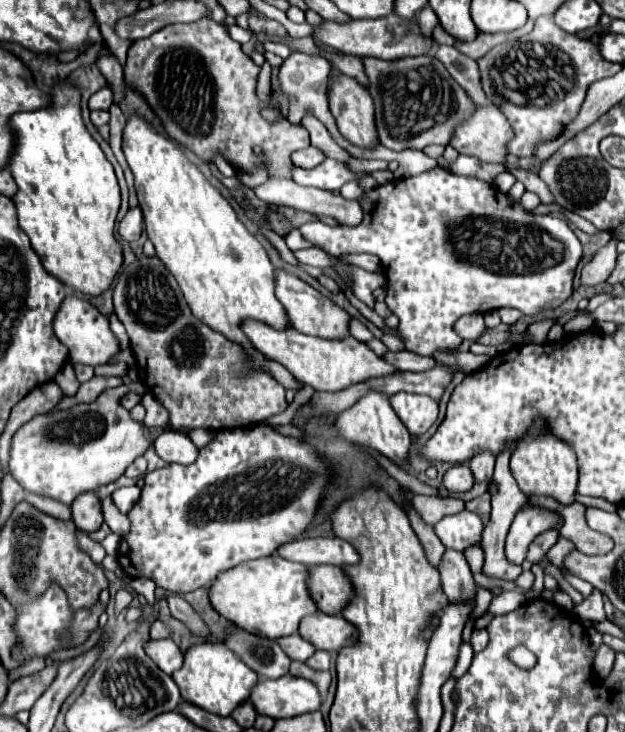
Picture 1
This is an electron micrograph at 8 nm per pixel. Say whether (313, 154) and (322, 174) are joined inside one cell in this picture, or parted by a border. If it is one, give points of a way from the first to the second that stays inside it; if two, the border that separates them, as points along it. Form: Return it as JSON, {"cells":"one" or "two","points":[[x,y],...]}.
{"cells":"two","points":[[292,164],[298,165],[302,168],[313,168],[317,165],[320,165],[327,158]]}

